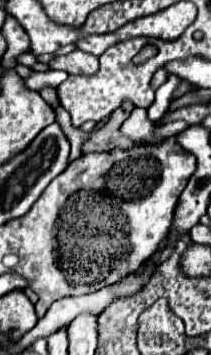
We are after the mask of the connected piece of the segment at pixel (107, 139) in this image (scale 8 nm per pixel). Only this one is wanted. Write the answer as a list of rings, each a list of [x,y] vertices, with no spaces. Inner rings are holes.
[[[126,100],[126,102],[112,114],[110,122],[108,122],[102,130],[98,130],[98,132],[82,146],[82,152],[108,152],[108,150],[114,150],[114,148],[130,148],[130,146],[134,146],[134,144],[142,144],[142,142],[134,142],[134,140],[130,140],[130,138],[126,138],[126,136],[122,136],[122,134],[118,132],[120,124],[128,118],[133,109],[134,105]]]

